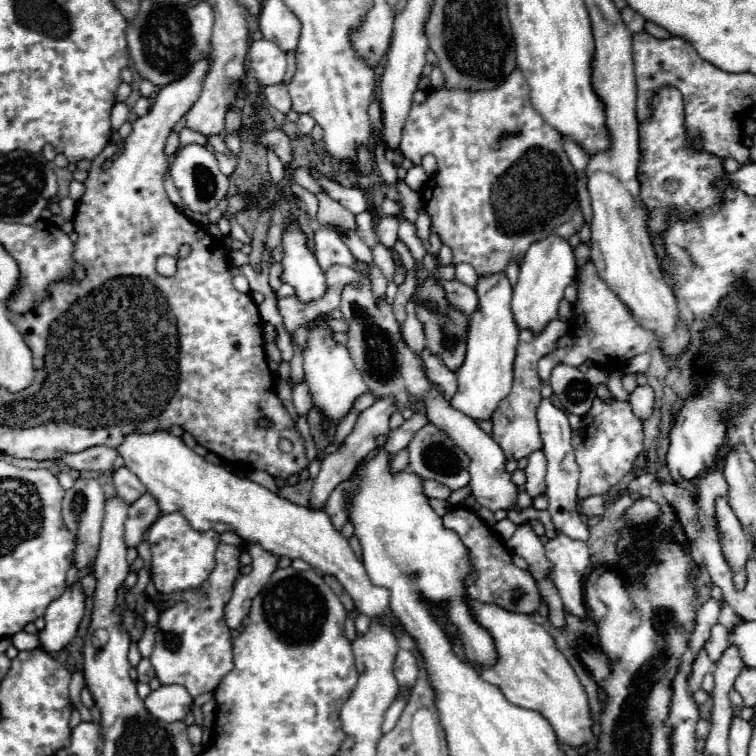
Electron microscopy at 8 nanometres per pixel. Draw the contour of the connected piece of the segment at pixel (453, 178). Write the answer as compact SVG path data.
M514 70L494 90L432 90L424 104L412 104L400 152L414 164L420 164L426 154L436 156L438 172L434 174L434 182L426 184L422 192L424 208L432 220L430 232L438 234L450 246L452 264L466 262L474 266L478 276L500 274L512 260L520 266L532 242L554 234L578 210L576 174L562 148L562 136L532 108L530 90L520 70Z

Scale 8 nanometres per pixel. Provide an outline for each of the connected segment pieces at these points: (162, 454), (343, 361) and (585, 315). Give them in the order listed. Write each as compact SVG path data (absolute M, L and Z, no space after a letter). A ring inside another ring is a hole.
M154 430L148 434L126 434L124 442L116 448L124 458L124 466L136 474L148 492L158 500L162 512L180 512L194 530L234 532L246 542L258 542L268 552L288 558L302 558L322 574L332 574L352 596L358 612L378 618L390 614L390 596L384 588L370 586L362 562L354 556L348 540L334 530L324 510L312 510L284 502L268 488L238 478L224 466L210 464L184 444L182 438L168 430Z
M324 314L314 318L312 322L308 322L308 342L302 348L302 360L304 360L304 380L308 382L310 394L312 394L312 404L322 412L322 416L326 418L328 424L324 424L324 430L328 430L328 426L332 422L340 422L342 418L346 418L346 414L352 410L354 402L368 392L368 386L364 386L364 378L360 378L360 372L356 370L348 348L338 344L334 340L334 330L326 324L326 320L330 320L332 316Z
M592 262L578 270L578 300L574 304L574 314L570 320L570 334L576 338L576 344L568 348L558 348L556 352L544 356L538 362L538 372L542 380L550 378L550 372L556 364L570 364L580 366L586 360L594 362L598 368L604 370L618 370L630 358L648 352L656 336L650 330L644 330L628 312L628 308L618 300L618 296L598 278L598 272Z

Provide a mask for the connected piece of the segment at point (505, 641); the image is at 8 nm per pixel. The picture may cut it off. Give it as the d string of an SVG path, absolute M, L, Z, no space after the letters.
M472 600L470 604L476 620L494 636L498 650L498 662L492 668L480 670L482 678L498 686L512 704L538 710L544 718L548 718L558 740L562 740L564 744L572 748L590 744L594 738L594 722L590 718L588 696L570 662L556 648L550 632L544 626L536 624L532 616L508 612L496 604L480 604L476 600Z

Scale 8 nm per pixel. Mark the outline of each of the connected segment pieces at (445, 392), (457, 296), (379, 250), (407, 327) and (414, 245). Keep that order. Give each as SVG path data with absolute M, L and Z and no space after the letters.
M428 350L422 352L422 360L424 360L424 366L426 366L426 374L428 374L428 380L436 386L440 386L440 394L444 400L450 400L458 388L458 382L456 382L456 374L450 372L440 360L438 356L430 354Z
M450 280L450 282L440 282L446 288L446 296L452 302L452 306L456 306L458 310L472 314L478 308L478 296L474 292L474 288L468 288L466 284L458 282L458 280Z
M376 244L372 248L372 254L374 254L374 264L382 270L382 274L386 278L392 278L394 276L394 260L392 260L390 250L386 246L382 246L382 244Z
M410 300L408 306L406 306L408 318L406 318L406 322L404 322L402 336L404 336L404 340L408 342L410 350L418 356L418 352L424 350L424 334L422 334L422 324L418 322L418 318L416 318L416 314L414 314L414 306L416 306L414 300Z
M400 220L398 240L402 240L402 242L408 246L410 254L412 254L412 258L414 258L414 268L416 268L416 272L418 272L418 270L420 270L420 262L422 262L424 256L426 256L426 248L422 246L420 238L416 236L414 224L410 224L410 222L406 222L406 220Z

